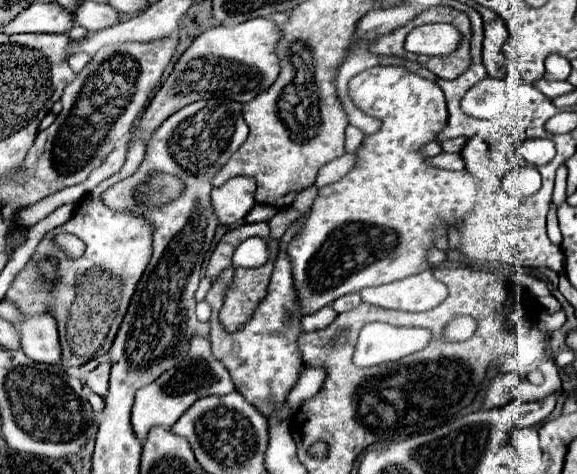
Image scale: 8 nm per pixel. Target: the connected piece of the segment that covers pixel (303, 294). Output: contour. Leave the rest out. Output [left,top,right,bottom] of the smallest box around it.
[288,66,476,316]

